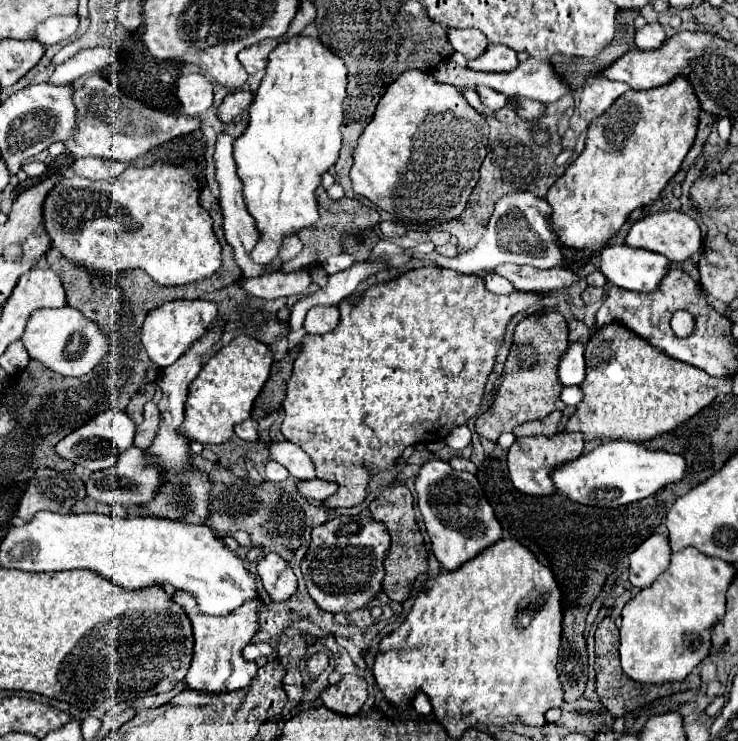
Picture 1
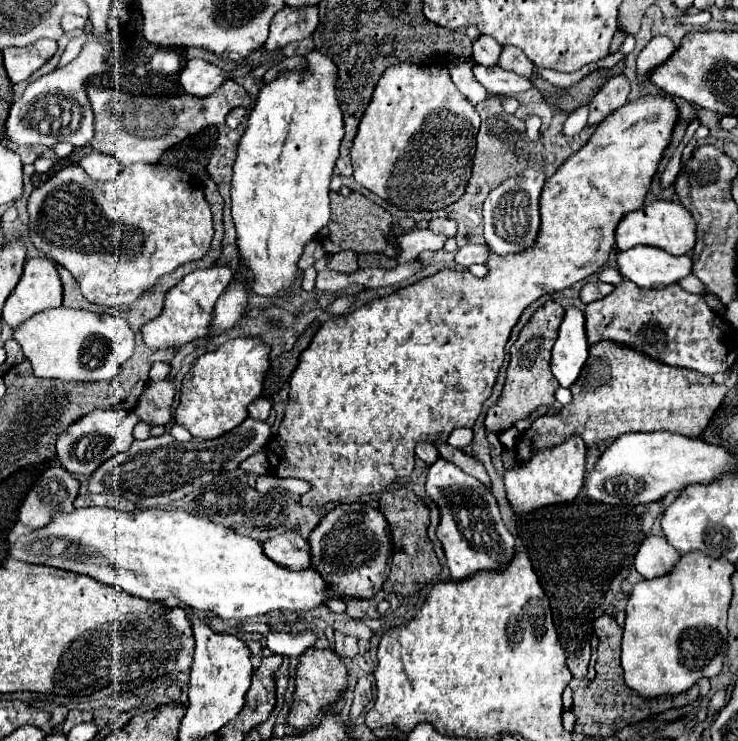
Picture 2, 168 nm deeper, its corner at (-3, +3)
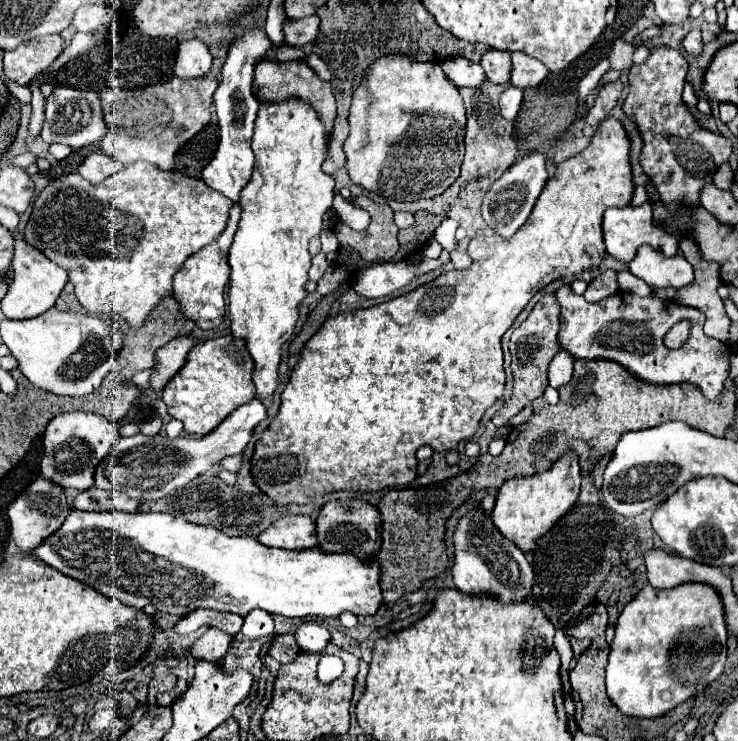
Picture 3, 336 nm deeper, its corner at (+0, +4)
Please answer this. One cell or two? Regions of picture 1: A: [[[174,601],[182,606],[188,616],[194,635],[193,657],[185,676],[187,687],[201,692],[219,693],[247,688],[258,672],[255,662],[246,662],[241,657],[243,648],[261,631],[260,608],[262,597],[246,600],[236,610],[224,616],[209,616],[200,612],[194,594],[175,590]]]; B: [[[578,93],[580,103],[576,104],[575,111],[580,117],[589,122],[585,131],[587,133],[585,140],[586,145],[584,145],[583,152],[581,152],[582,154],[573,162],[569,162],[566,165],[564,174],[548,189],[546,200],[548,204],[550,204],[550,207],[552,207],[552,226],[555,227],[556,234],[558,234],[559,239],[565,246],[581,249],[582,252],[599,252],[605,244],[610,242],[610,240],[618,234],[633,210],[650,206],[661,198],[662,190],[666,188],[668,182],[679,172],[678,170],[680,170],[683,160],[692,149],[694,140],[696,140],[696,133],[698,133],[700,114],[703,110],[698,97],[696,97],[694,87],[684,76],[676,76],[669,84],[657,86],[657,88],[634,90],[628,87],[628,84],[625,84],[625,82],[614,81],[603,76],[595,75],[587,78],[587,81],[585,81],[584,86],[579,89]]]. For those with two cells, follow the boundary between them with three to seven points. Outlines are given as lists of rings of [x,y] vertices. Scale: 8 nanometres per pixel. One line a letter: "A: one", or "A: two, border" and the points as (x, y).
A: one
B: two, border (631, 89), (627, 89), (605, 111), (588, 121)

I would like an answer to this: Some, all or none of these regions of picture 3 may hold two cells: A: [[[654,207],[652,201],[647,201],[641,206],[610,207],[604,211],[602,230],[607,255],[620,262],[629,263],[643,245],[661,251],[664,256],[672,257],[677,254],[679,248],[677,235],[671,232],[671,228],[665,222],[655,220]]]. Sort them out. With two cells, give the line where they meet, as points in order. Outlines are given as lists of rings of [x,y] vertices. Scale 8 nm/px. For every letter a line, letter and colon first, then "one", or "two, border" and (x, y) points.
A: one

